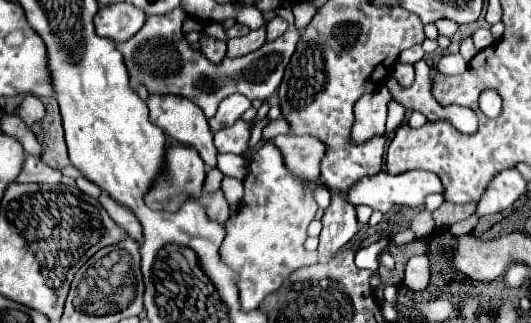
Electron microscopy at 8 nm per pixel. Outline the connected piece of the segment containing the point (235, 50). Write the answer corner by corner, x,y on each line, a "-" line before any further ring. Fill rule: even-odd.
266,26
252,30
248,36
242,36
242,38
230,38
228,40
228,56
240,58
240,56
246,56
248,52
258,50
264,44
264,38
266,38
264,32
266,32

